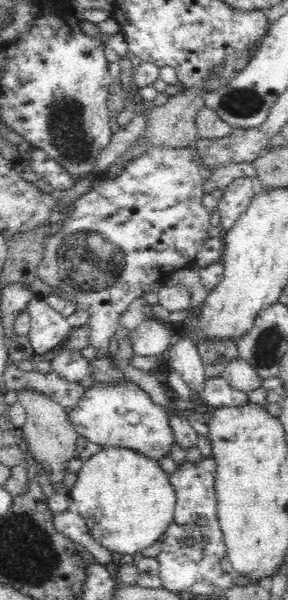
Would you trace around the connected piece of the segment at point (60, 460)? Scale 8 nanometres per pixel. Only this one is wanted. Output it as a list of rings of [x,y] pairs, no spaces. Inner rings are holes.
[[[24,388],[17,393],[17,400],[22,403],[26,411],[26,422],[22,429],[29,452],[38,464],[47,466],[47,472],[53,480],[55,490],[60,490],[62,479],[68,473],[66,462],[69,462],[70,458],[77,458],[78,431],[70,422],[67,412],[49,396]]]

